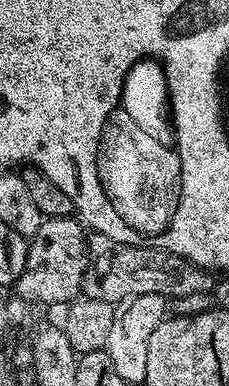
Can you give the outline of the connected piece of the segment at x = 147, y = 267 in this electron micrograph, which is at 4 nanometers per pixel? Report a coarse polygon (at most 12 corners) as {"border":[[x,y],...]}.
{"border":[[94,233],[81,290],[117,305],[211,290],[207,268]]}

